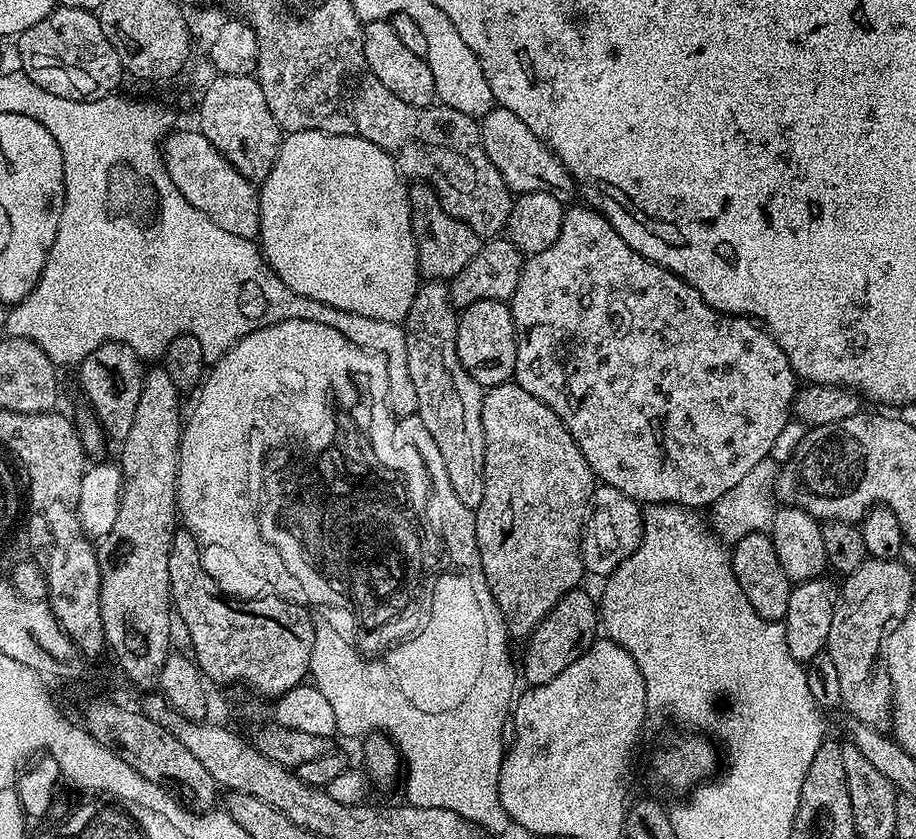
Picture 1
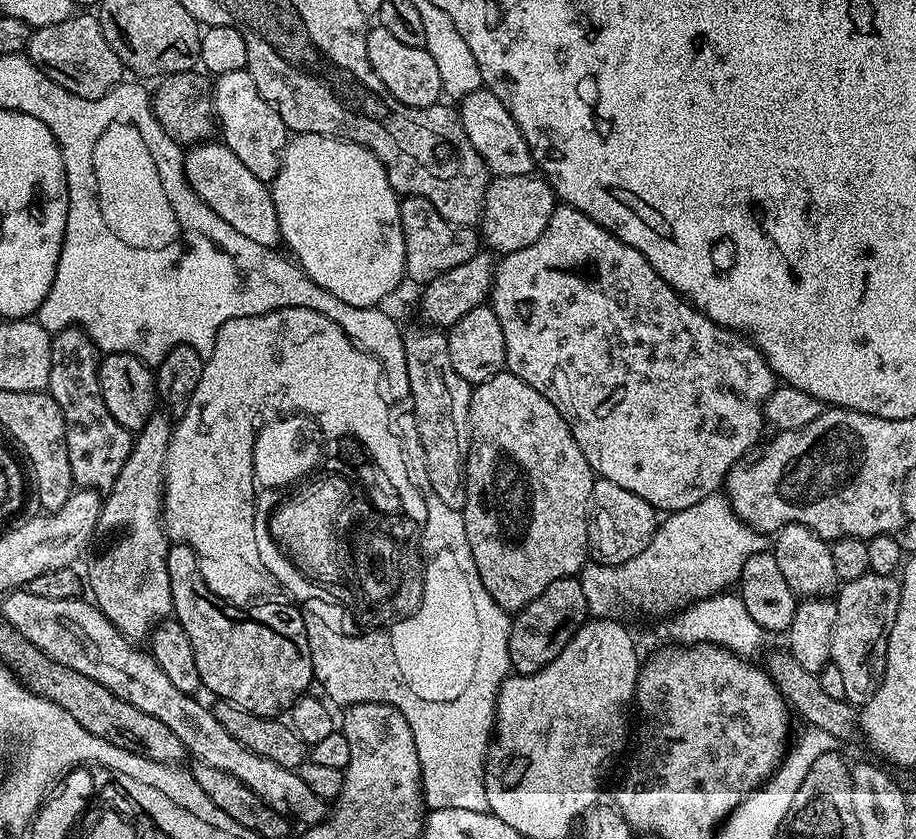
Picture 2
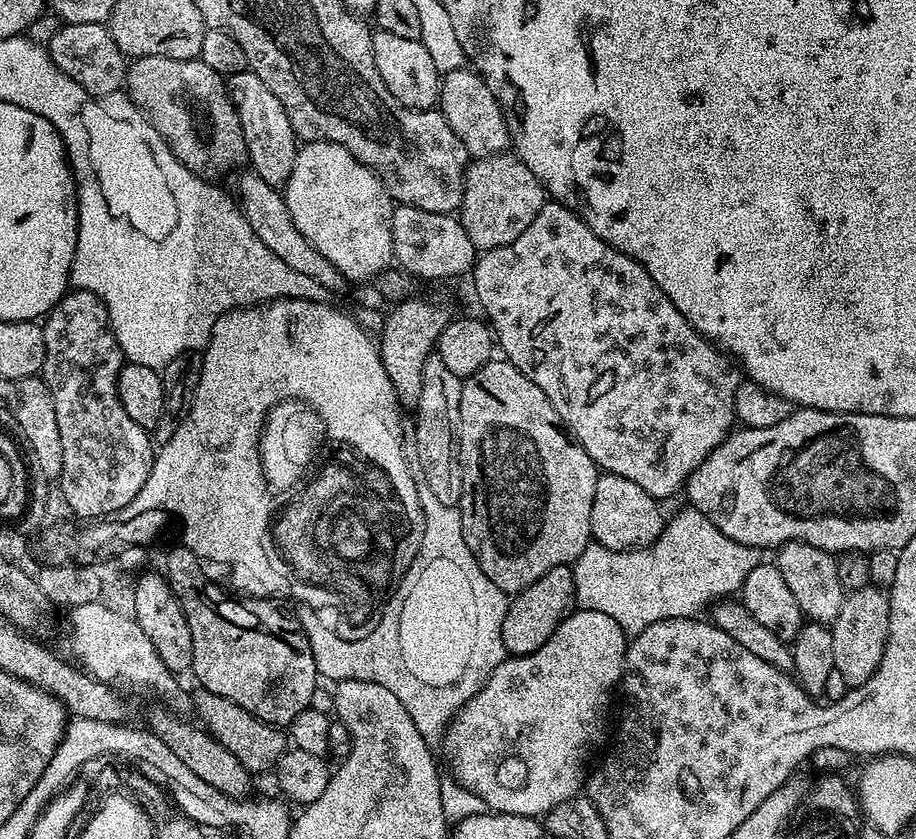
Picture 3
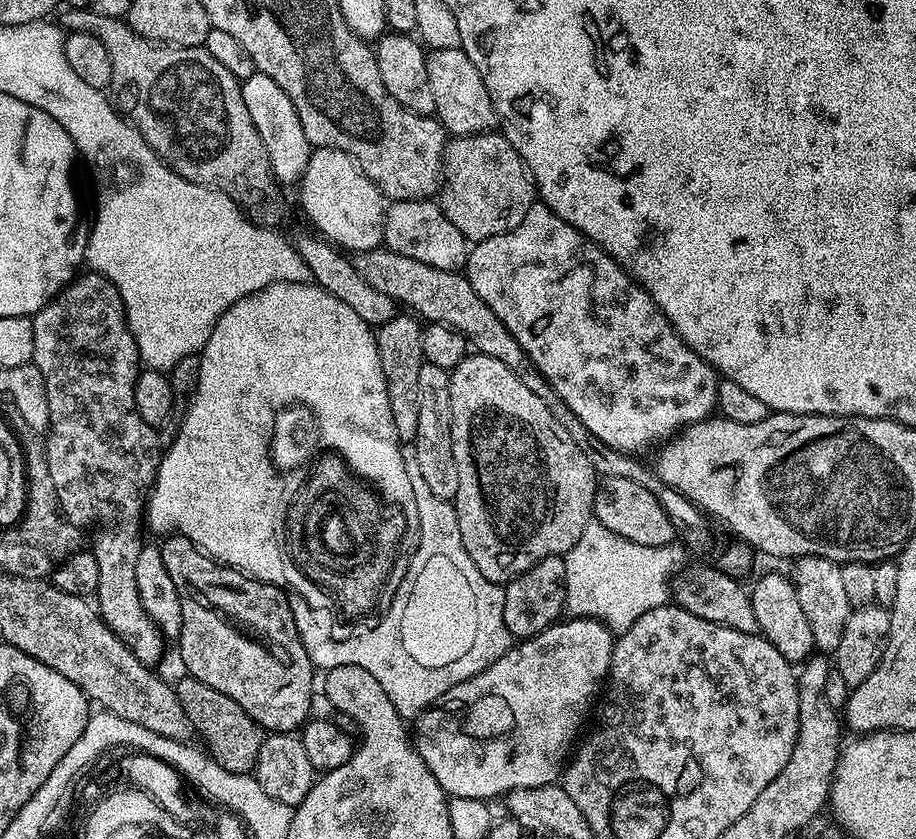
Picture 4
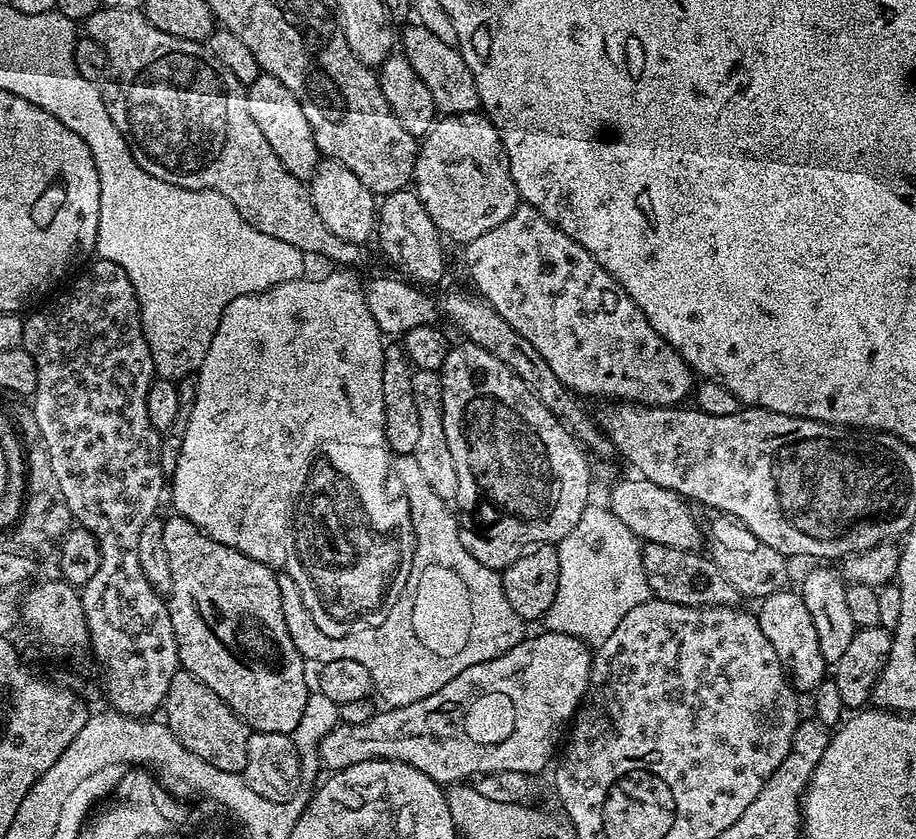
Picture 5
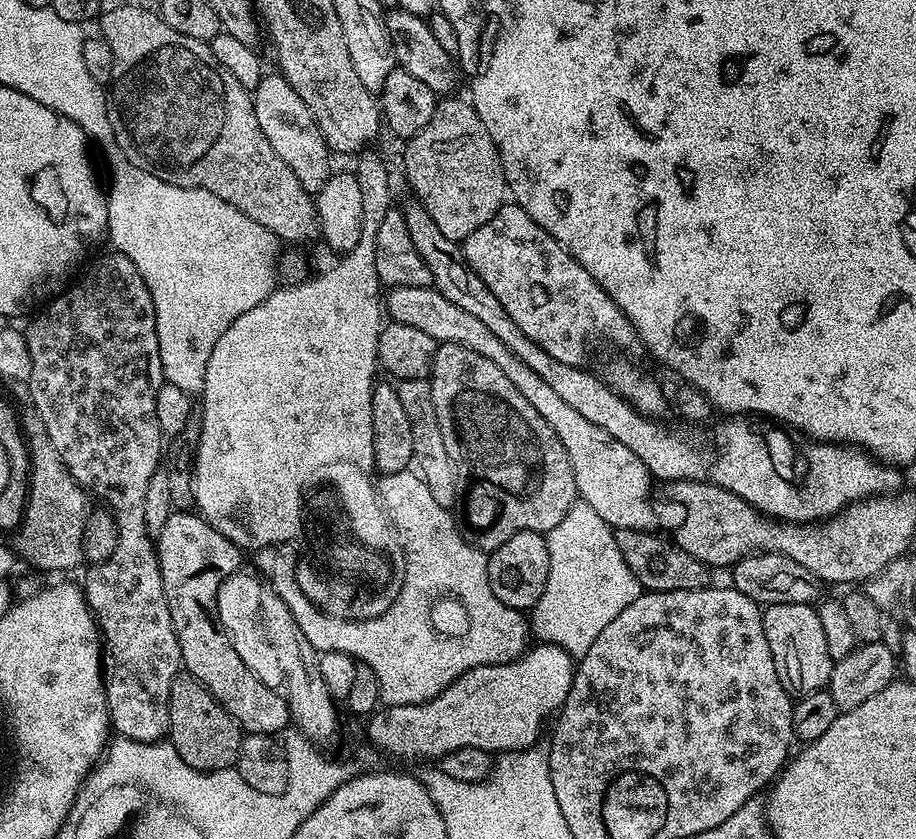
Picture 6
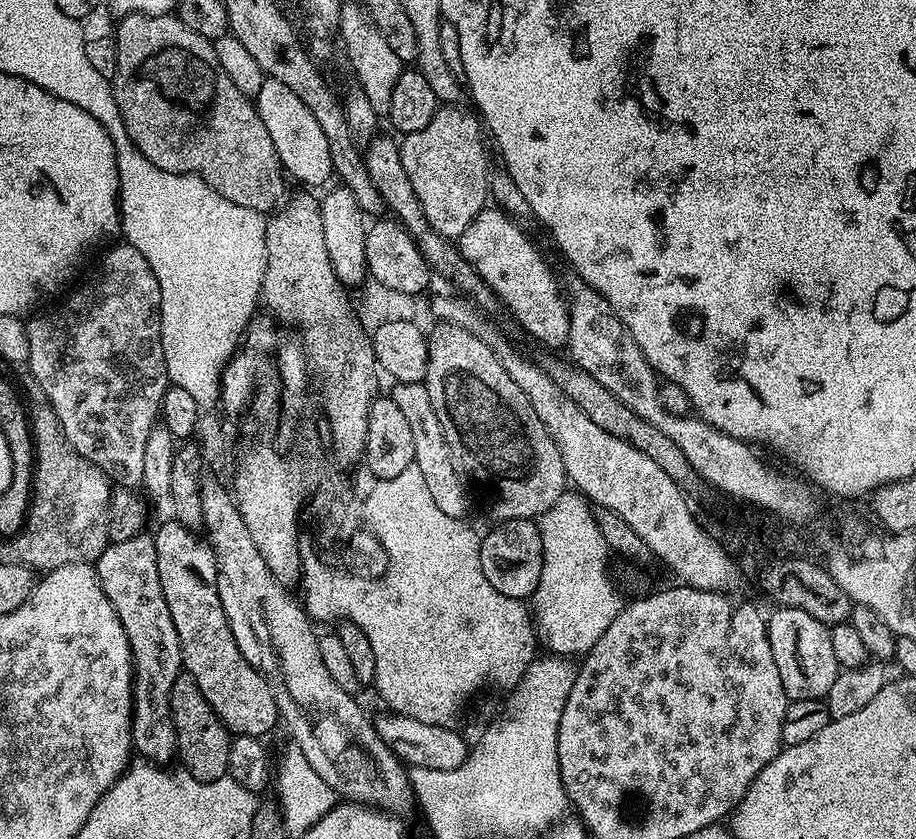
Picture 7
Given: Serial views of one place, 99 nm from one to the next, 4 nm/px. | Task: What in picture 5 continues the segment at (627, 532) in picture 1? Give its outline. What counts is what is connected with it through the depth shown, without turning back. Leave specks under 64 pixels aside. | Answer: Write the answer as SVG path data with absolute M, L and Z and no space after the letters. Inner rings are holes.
M643 478L620 480L612 488L606 500L607 507L635 534L637 540L662 546L674 546L678 550L697 551L702 544L702 528L692 517L693 505L674 490L666 490Z

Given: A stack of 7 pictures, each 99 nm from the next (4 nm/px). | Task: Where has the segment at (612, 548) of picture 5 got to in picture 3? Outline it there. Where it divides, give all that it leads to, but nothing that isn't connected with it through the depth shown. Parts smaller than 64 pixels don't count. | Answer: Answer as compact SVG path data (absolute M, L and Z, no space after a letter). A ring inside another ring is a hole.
M684 506L673 520L671 517L665 523L659 538L649 548L619 552L606 550L606 546L592 542L586 550L582 550L575 564L571 565L571 570L574 574L577 605L614 618L614 622L618 622L618 626L622 626L622 630L633 637L646 630L646 626L654 626L654 622L699 617L704 607L707 609L713 602L739 593L746 582L746 574L750 574L754 566L765 563L765 560L765 549L742 546L742 542L726 538L726 534L722 534L722 530L718 530L718 526L714 526L706 514L694 507Z

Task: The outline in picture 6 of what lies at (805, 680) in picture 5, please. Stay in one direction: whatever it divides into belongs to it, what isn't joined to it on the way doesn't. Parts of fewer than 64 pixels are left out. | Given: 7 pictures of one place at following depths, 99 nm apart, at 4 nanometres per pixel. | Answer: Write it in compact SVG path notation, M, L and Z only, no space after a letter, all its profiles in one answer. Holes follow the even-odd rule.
M769 604L762 615L766 642L770 642L770 654L774 654L774 670L778 670L786 691L801 697L827 689L834 662L830 650L826 650L826 633L822 630L819 611L811 604Z

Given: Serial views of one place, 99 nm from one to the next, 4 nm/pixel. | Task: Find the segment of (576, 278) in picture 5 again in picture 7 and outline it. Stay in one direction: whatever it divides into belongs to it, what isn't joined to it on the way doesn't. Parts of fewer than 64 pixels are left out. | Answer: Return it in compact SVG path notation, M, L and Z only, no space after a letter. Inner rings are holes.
M485 206L476 215L476 220L466 226L464 233L458 237L458 247L462 258L474 266L474 270L494 290L505 309L512 311L512 316L537 340L548 348L563 349L568 343L568 330L570 318L568 317L568 302L562 291L562 284L556 281L552 268L548 265L546 257L540 253L540 248L515 224L513 217L499 206Z

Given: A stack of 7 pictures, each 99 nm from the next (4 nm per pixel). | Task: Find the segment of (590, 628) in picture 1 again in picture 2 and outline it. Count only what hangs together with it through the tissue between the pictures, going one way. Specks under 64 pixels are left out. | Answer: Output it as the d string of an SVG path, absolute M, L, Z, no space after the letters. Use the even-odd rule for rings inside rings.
M576 576L558 578L558 582L550 582L534 602L527 604L511 617L510 662L512 672L521 676L532 676L542 670L546 664L554 662L558 654L570 642L579 628L589 619L590 613L586 606L586 594L582 594L582 586Z

